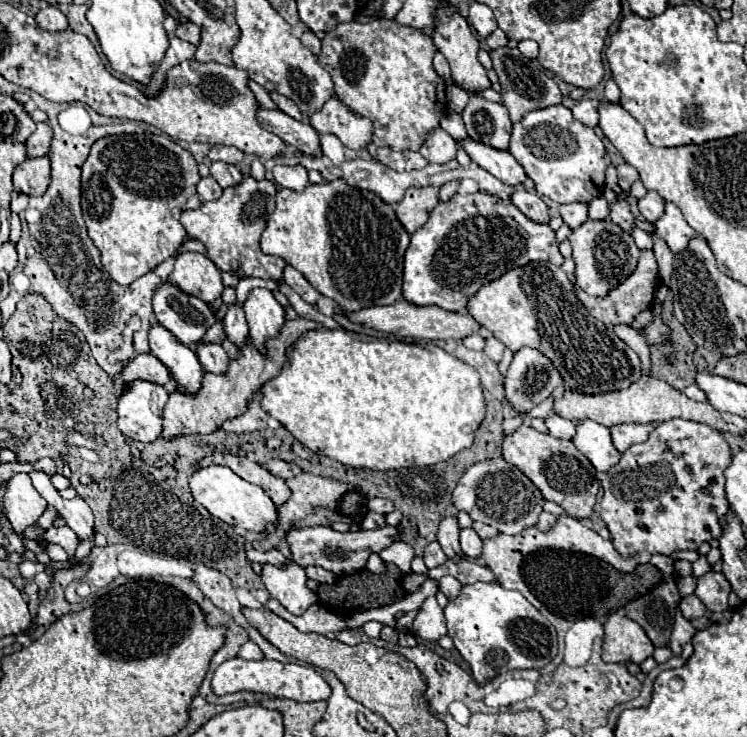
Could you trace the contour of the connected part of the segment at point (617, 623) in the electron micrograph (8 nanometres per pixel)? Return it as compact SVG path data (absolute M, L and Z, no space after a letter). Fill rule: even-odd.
M611 611L603 623L603 659L607 663L643 663L653 655L653 643L647 633L621 611Z

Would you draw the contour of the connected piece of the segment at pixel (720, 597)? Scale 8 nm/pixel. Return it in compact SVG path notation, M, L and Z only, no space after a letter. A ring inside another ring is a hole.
M709 569L705 575L697 577L695 595L705 603L709 611L727 611L729 593L731 593L731 583L721 571Z

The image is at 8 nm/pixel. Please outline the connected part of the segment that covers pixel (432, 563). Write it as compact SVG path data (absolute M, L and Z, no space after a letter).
M433 541L433 543L429 543L429 545L425 547L423 559L425 559L425 565L427 565L429 569L433 569L433 567L439 567L439 565L443 565L443 563L447 561L447 555L443 553L441 545L439 545L437 541Z

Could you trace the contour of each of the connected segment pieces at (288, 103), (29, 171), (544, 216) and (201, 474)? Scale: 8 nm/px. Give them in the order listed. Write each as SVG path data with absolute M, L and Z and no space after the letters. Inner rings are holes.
M271 93L271 99L275 101L275 105L277 105L283 113L287 113L289 117L293 117L293 119L297 119L297 121L303 121L303 113L299 111L299 107L297 107L291 99L287 99L287 97L279 95L279 93Z
M49 157L25 159L13 175L15 189L25 195L43 195L51 183L51 161Z
M519 187L513 195L511 195L511 201L529 217L529 219L535 219L539 223L547 223L549 221L549 209L547 205L543 203L543 199L535 193L529 193L525 191L523 187Z
M209 465L209 467L201 467L197 469L191 477L189 477L189 489L191 495L215 517L219 517L221 521L229 523L229 525L241 525L247 531L259 533L265 531L267 523L277 519L277 507L273 505L273 501L263 493L261 487L243 481L239 475L235 475L229 467L225 465Z

